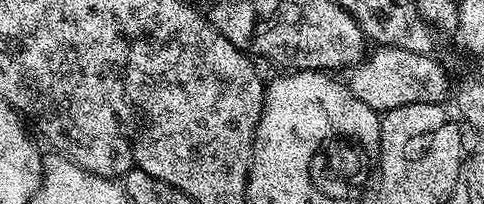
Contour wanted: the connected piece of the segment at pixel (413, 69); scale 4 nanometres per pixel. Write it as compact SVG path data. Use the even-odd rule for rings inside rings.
M385 44L371 49L369 53L363 57L362 63L349 71L348 85L350 91L352 91L356 97L360 100L364 100L364 104L368 104L371 108L379 112L385 112L392 108L404 108L408 104L432 104L433 106L437 106L445 103L447 101L445 98L448 97L449 94L451 97L452 94L452 82L450 86L450 78L446 75L445 68L434 59L434 56L408 52L399 46L387 46Z

